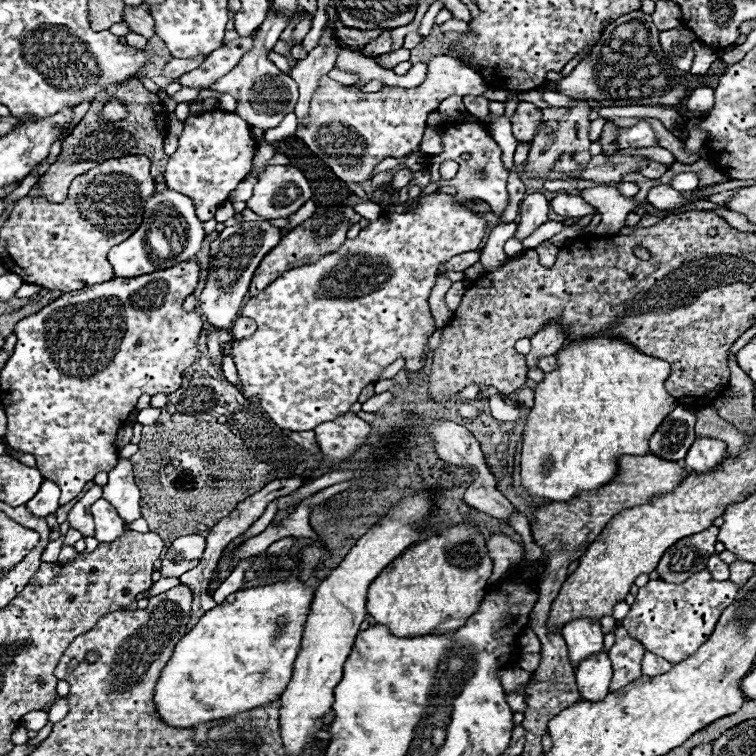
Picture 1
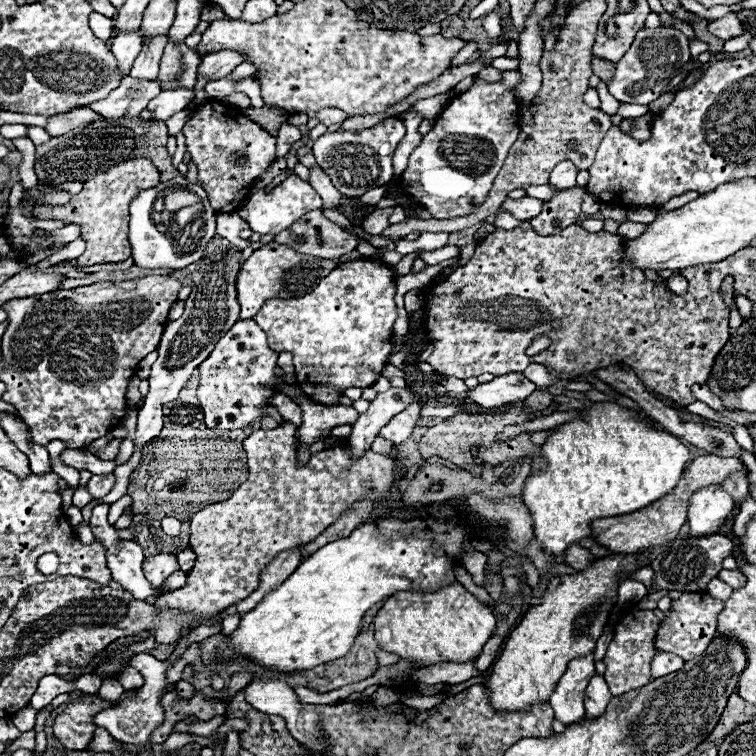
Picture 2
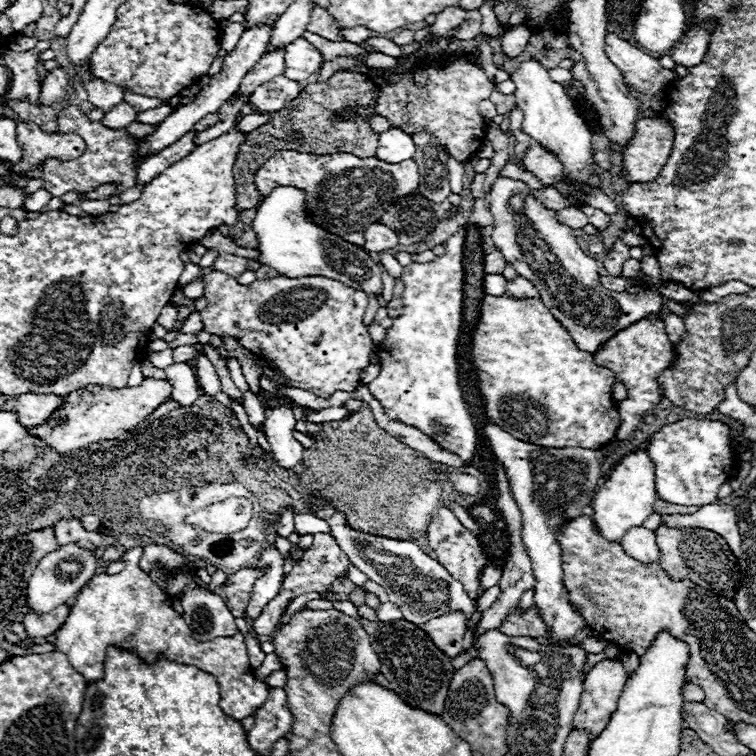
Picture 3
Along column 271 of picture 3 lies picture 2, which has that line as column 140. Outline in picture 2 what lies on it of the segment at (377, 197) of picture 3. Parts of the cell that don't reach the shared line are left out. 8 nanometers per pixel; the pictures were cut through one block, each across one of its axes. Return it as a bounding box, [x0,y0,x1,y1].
[36,158,160,266]

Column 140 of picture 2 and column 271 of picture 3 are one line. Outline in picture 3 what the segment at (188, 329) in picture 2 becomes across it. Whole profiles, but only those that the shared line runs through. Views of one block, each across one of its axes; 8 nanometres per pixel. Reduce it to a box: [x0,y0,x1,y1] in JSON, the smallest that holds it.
[264,406,302,472]

